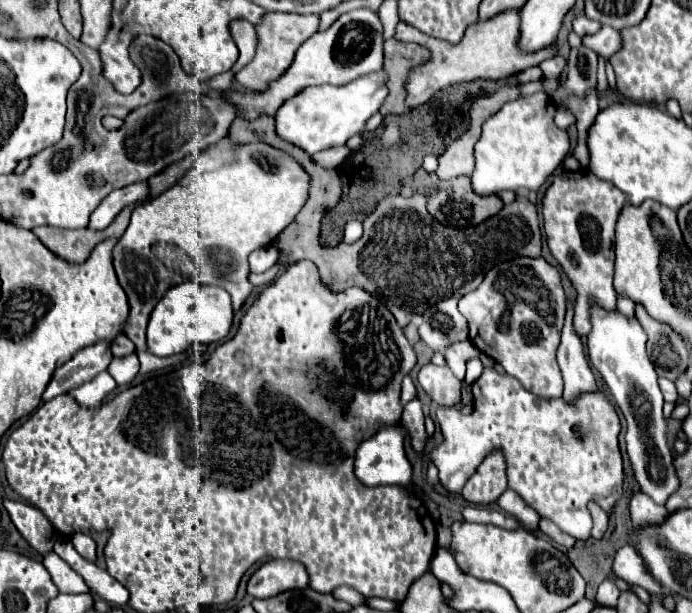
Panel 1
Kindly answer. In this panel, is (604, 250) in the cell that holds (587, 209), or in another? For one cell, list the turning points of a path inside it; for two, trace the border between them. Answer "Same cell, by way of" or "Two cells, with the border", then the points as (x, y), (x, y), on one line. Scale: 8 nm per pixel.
Same cell, by way of (590, 224)

